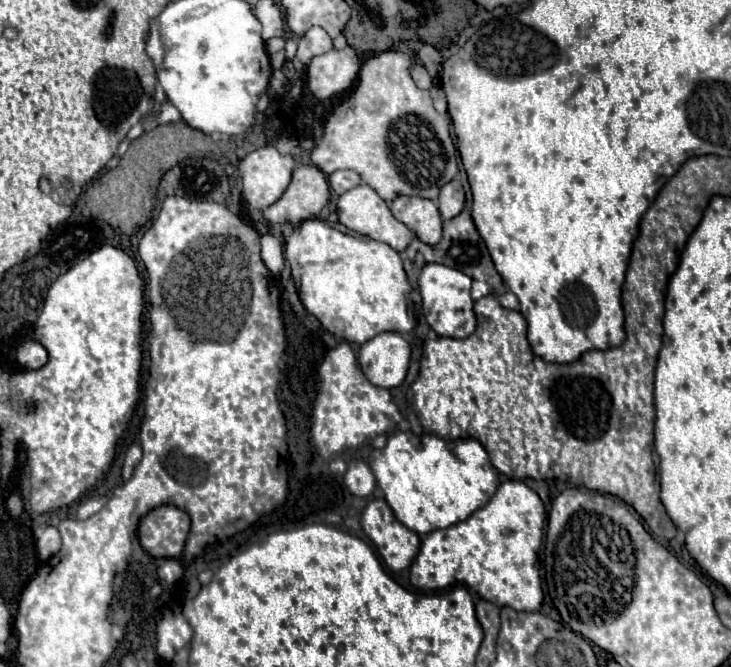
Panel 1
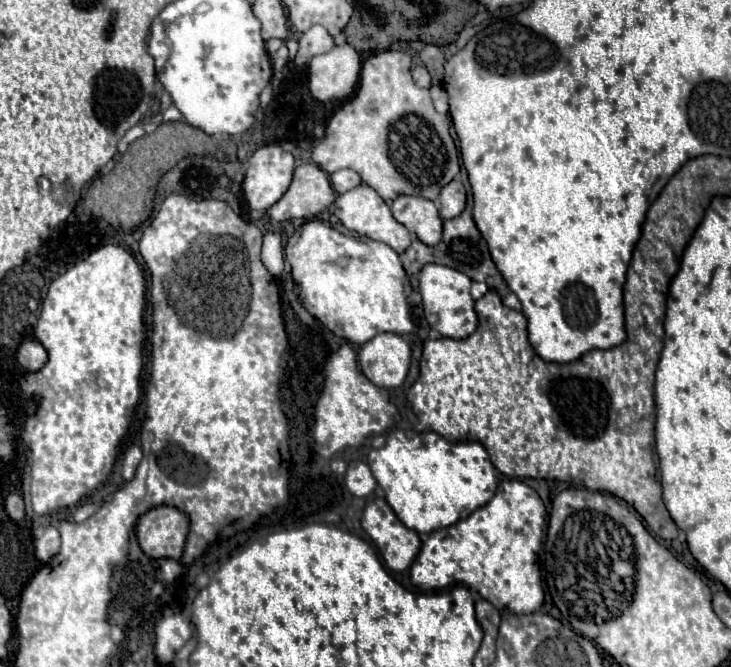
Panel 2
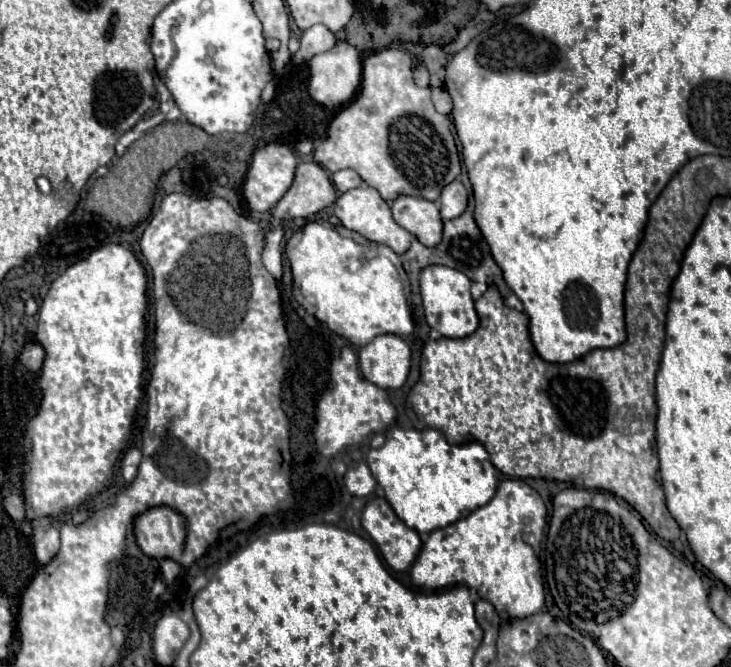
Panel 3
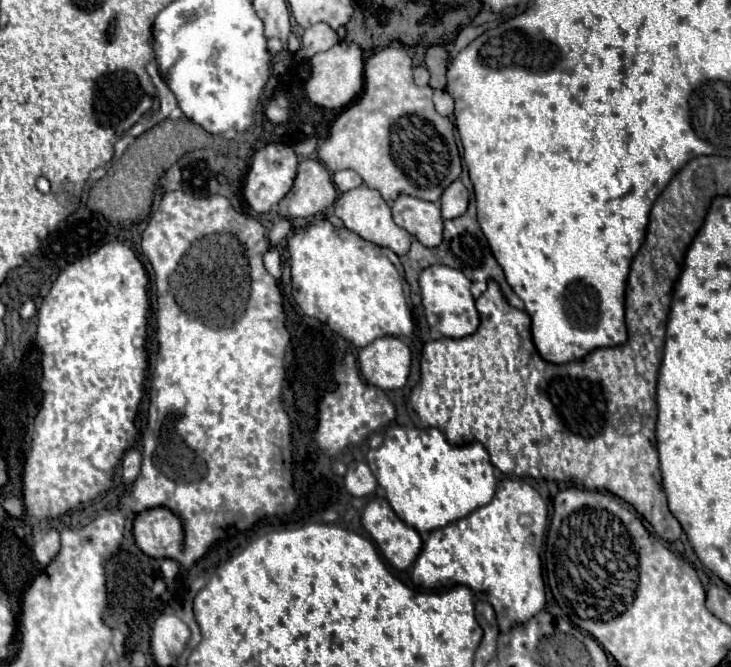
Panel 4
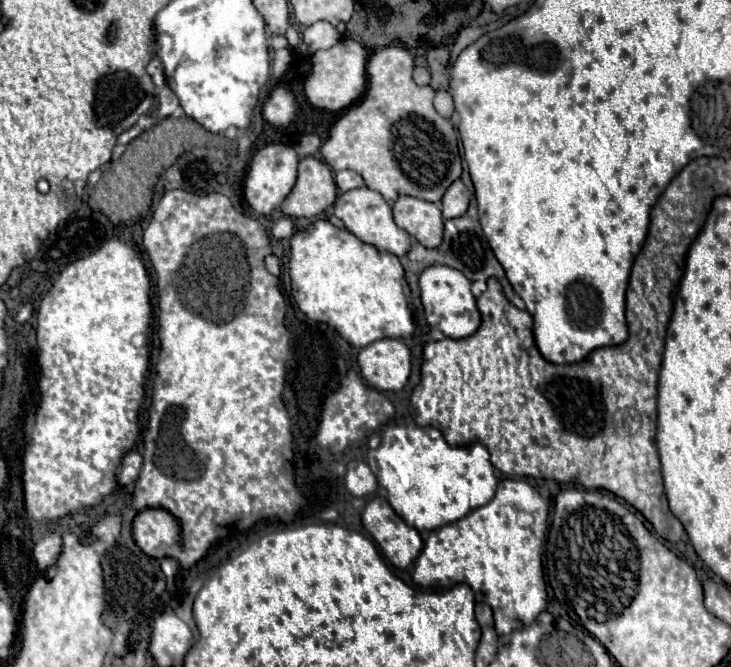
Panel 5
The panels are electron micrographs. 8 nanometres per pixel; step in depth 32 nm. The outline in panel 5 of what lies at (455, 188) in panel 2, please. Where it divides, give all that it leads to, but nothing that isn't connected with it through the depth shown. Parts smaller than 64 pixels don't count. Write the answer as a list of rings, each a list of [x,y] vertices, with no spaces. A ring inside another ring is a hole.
[[[456,180],[442,196],[442,216],[444,218],[462,216],[468,208],[468,202],[470,202],[470,192],[462,184],[462,180]]]

